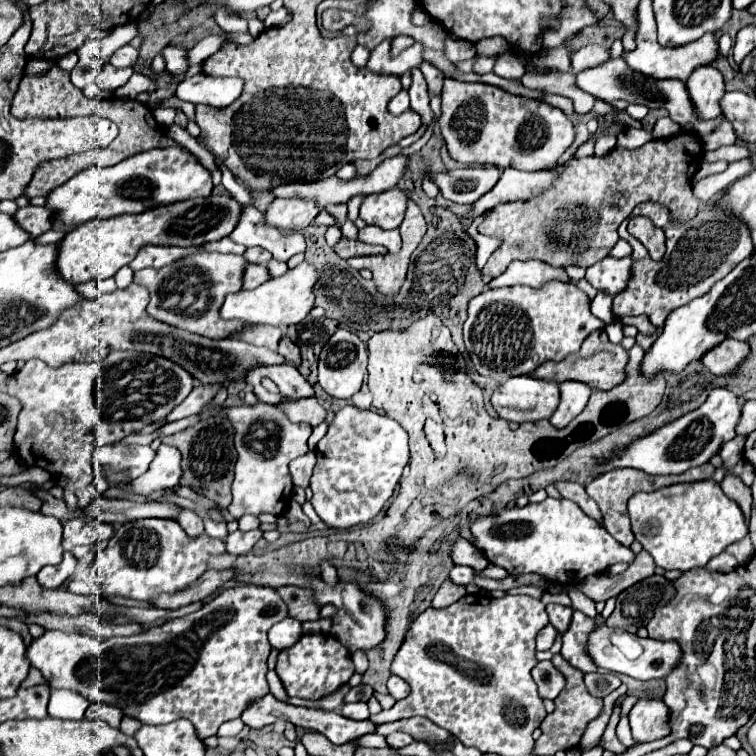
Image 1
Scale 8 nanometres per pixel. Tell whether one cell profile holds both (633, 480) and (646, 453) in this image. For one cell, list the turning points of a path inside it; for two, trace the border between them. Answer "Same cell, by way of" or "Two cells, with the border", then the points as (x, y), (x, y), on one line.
Two cells, with the border (591, 478), (596, 478), (598, 475), (616, 470), (617, 468), (633, 467), (650, 475), (673, 475), (689, 471), (691, 468), (700, 465)

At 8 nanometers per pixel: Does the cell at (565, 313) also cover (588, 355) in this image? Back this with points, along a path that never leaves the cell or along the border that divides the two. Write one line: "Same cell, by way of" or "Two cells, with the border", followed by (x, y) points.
Two cells, with the border (531, 374), (542, 363), (563, 362), (570, 355), (576, 354), (581, 349), (584, 339), (587, 339), (587, 336), (591, 335), (592, 331), (604, 328)

